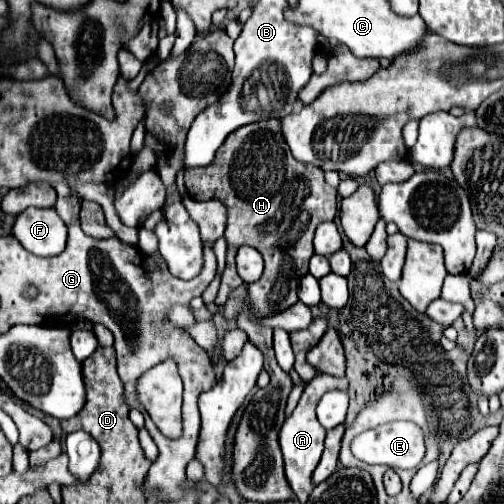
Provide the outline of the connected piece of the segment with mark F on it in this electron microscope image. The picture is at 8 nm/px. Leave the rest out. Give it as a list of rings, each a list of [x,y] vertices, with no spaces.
[[[28,207],[16,217],[12,235],[34,255],[60,255],[66,247],[66,225],[56,209]]]

